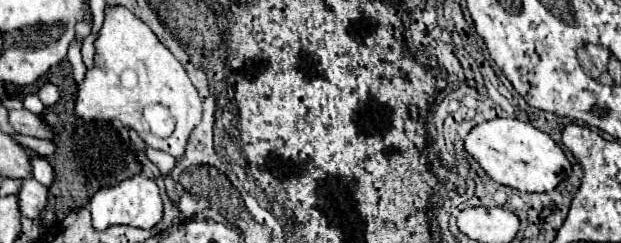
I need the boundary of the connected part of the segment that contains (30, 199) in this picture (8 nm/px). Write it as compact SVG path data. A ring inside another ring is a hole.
M28 177L24 179L18 191L18 199L20 199L20 213L24 217L36 219L48 201L48 187L44 187L34 177Z

